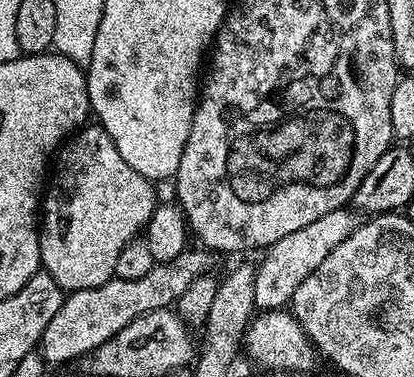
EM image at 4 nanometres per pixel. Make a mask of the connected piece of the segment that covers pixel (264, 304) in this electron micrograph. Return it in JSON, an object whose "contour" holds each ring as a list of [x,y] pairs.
{"contour":[[[345,207],[327,211],[327,215],[315,219],[315,223],[310,223],[308,227],[291,235],[283,235],[279,243],[264,250],[262,257],[265,258],[256,266],[254,277],[256,308],[261,311],[285,309],[292,302],[295,291],[299,291],[299,283],[303,283],[303,279],[307,279],[307,275],[311,275],[311,271],[315,271],[315,267],[319,267],[319,263],[323,263],[323,259],[327,259],[327,255],[331,255],[331,251],[335,251],[335,247],[339,247],[347,235],[357,230],[359,217],[356,216],[358,217],[356,212]]]}

